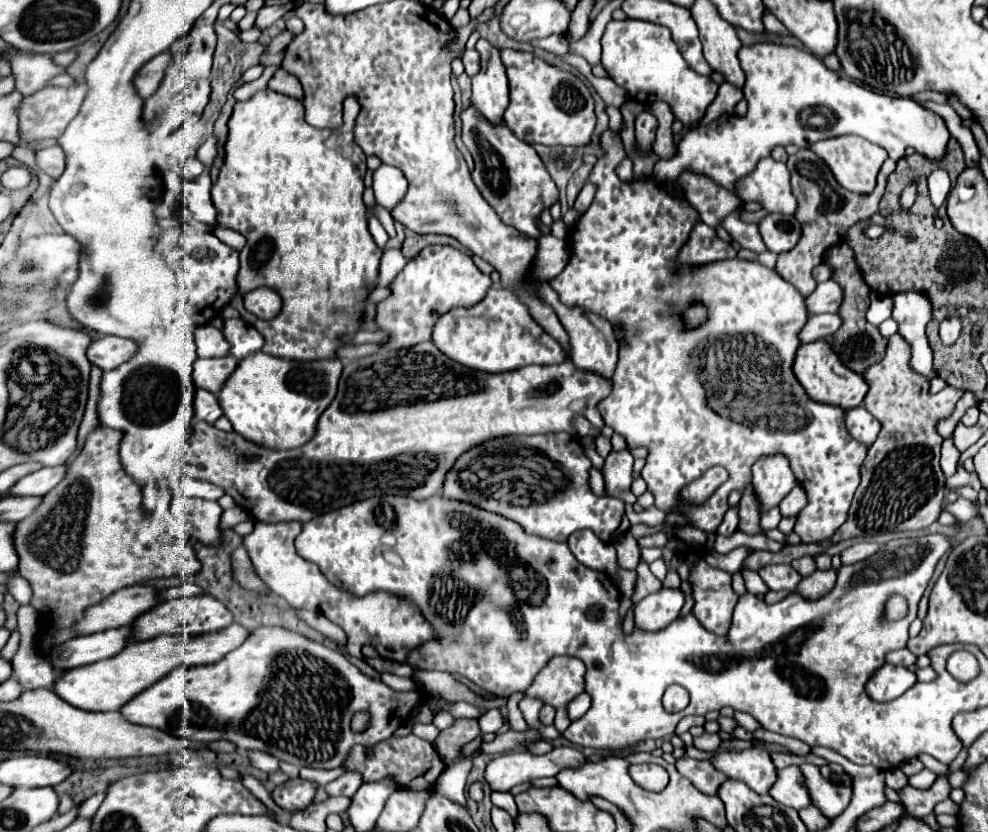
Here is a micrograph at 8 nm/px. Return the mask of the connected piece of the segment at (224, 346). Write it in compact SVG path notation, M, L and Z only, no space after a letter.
M202 324L196 326L194 330L194 342L196 342L196 352L200 358L218 358L218 356L228 356L228 342L224 340L222 332L214 328L212 324Z

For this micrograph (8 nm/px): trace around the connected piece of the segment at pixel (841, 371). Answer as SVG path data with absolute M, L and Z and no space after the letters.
M826 340L800 344L800 348L796 352L796 360L794 360L794 376L798 382L802 382L806 394L810 398L818 400L820 404L834 404L842 410L860 406L860 402L868 390L864 378L860 374L852 372L850 368L846 368Z

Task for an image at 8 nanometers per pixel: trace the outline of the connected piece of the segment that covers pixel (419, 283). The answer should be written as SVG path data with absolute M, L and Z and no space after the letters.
M434 244L418 252L408 260L406 268L390 284L390 298L378 304L376 322L382 330L390 334L386 348L410 348L418 342L430 340L434 322L456 306L470 306L484 298L492 280L488 274L482 274L468 254L452 246Z

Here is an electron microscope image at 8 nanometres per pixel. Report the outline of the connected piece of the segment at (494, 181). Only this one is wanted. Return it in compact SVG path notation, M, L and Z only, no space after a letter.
M474 106L462 110L460 118L462 142L474 158L472 180L480 194L504 224L520 232L538 232L538 228L534 230L534 218L538 218L544 208L550 208L558 200L558 188L536 150L518 140L506 122L490 124Z

